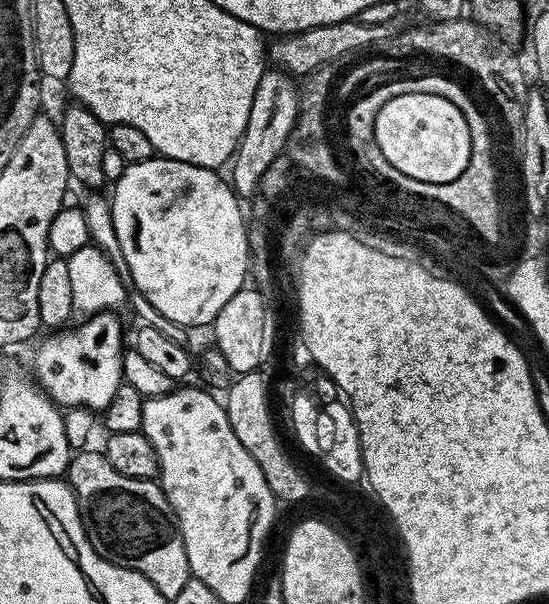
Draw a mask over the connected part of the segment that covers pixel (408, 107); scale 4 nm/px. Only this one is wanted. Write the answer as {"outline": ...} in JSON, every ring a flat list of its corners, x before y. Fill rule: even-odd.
{"outline":[[403,94,378,105,373,144,403,177,430,184,453,182,469,166,471,139,465,114,437,94]]}

